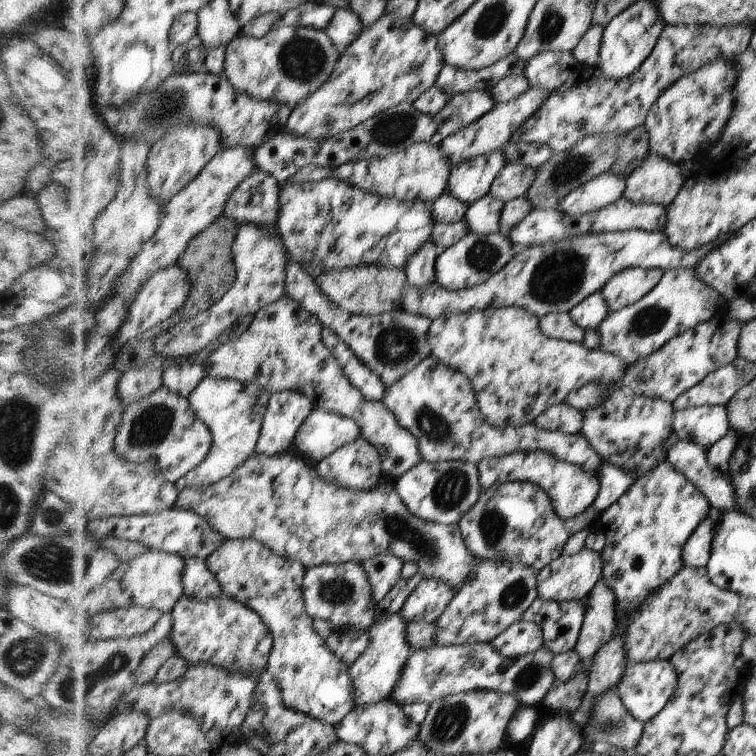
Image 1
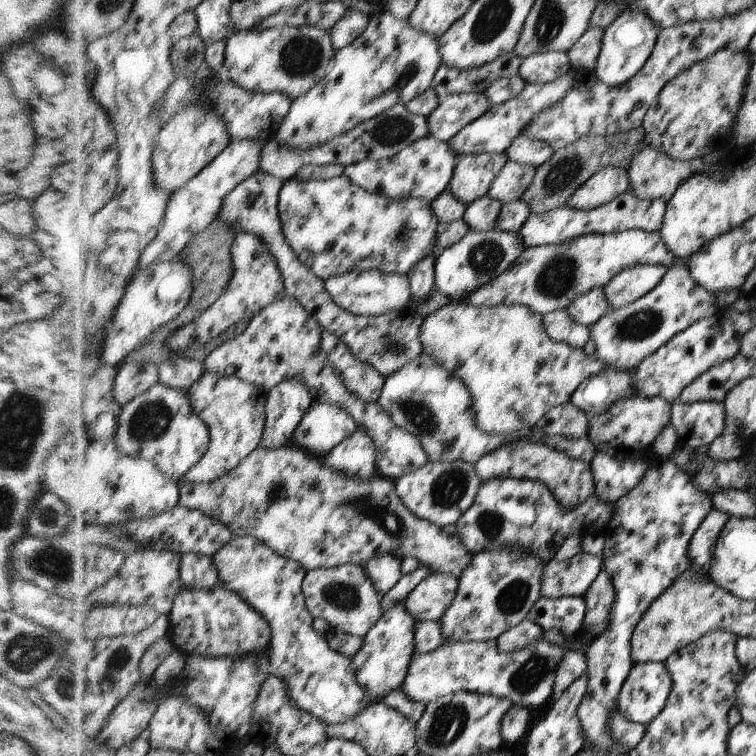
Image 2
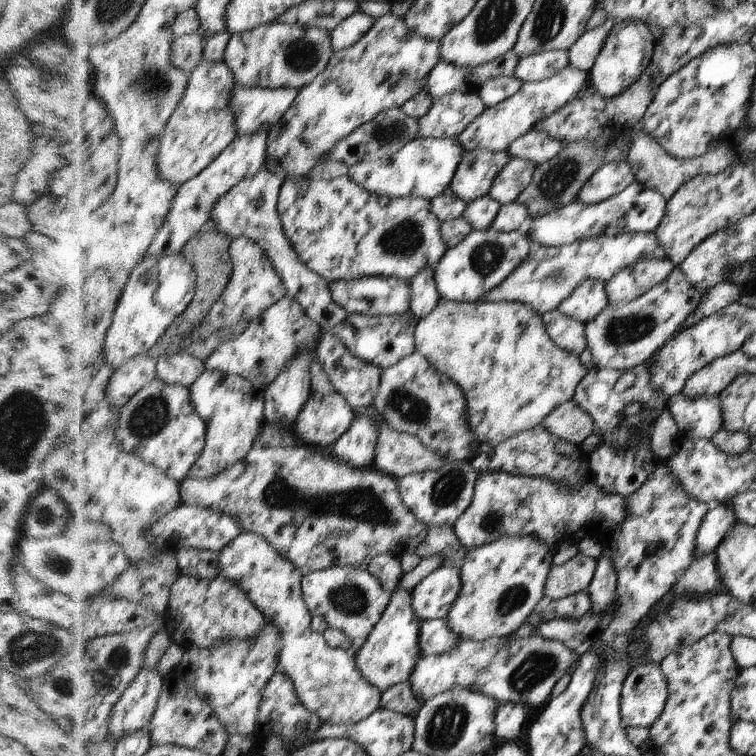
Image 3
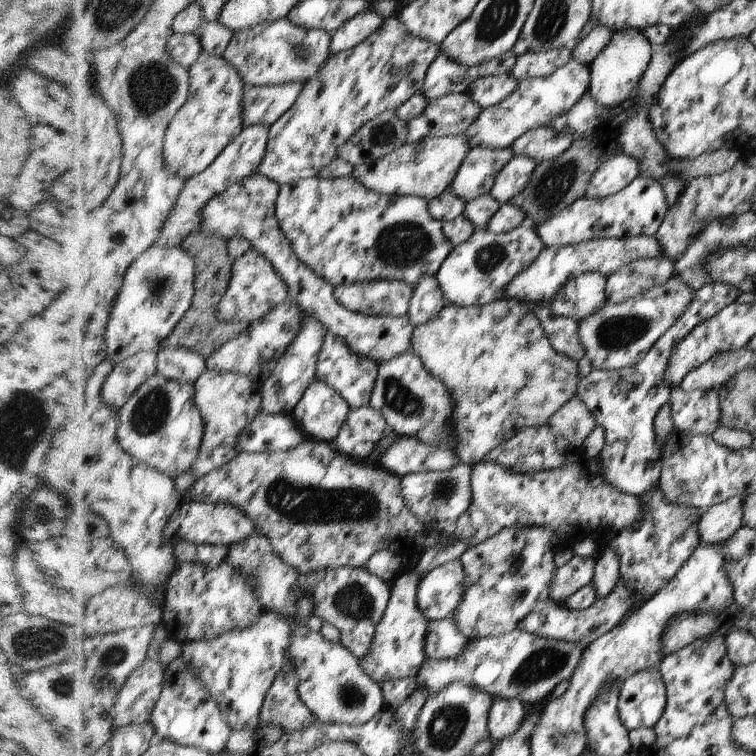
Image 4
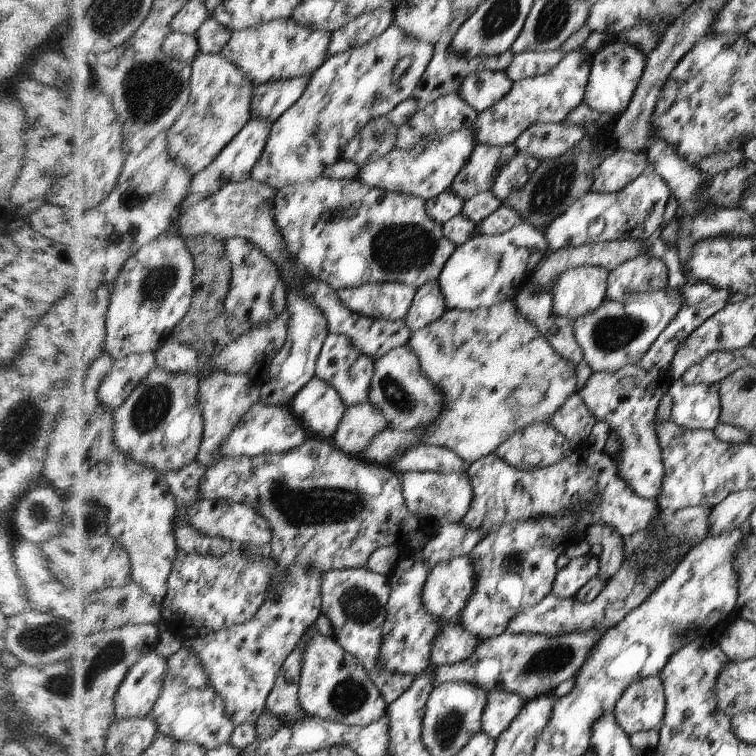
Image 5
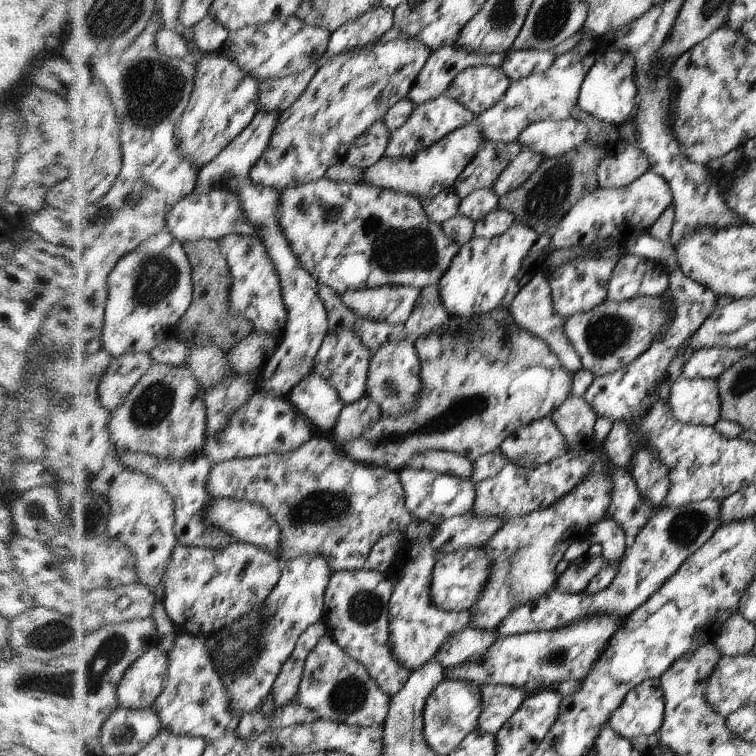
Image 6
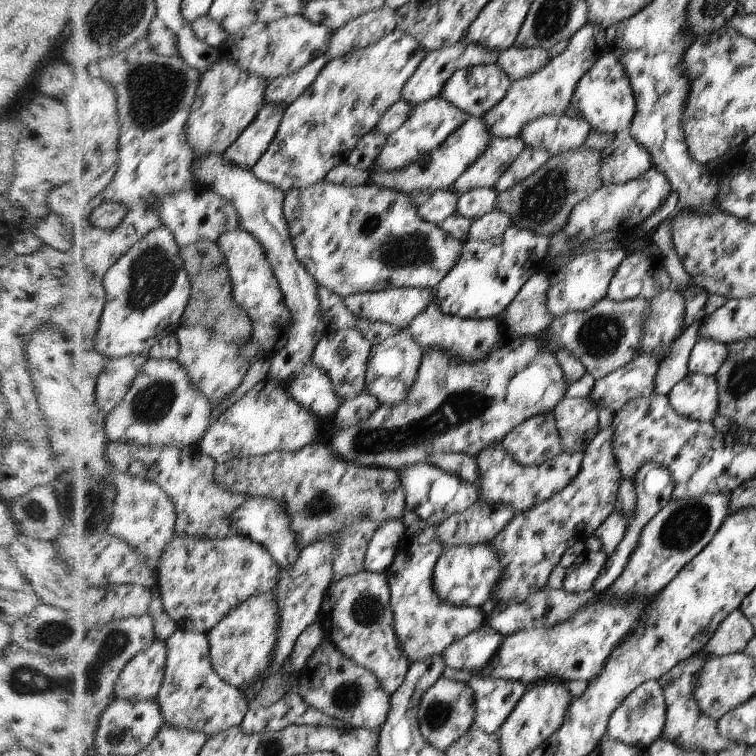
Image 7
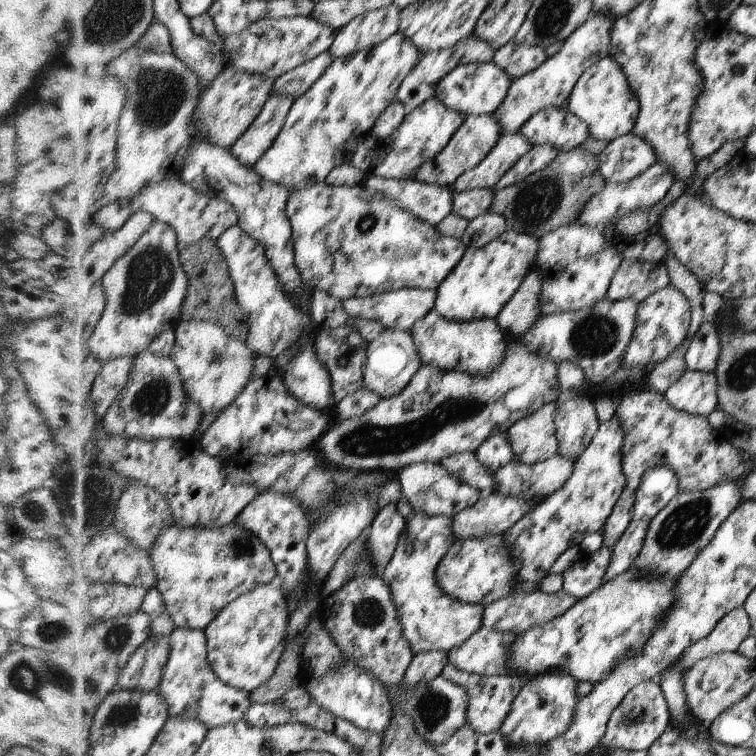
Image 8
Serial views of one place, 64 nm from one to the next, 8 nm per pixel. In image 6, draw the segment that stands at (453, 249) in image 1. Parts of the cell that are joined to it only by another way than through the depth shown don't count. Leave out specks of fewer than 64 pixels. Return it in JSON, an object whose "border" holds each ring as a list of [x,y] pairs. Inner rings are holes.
{"border":[[[517,223],[512,225],[504,234],[492,238],[473,237],[472,241],[466,242],[460,247],[460,252],[453,258],[448,272],[438,282],[441,300],[448,314],[470,317],[492,313],[498,308],[509,308],[514,297],[521,292],[521,289],[525,288],[525,284],[528,284],[536,273],[548,269],[546,259],[552,251],[550,250],[552,248],[551,241],[551,234],[542,234],[534,230],[533,227]]]}

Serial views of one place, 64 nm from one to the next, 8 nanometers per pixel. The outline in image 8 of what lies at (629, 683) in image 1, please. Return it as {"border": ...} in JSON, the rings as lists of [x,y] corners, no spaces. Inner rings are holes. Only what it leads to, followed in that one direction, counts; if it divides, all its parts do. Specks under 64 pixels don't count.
{"border":[[[648,680],[634,686],[621,705],[613,711],[601,743],[609,752],[615,749],[648,752],[670,726],[670,722],[672,722],[672,716],[669,712],[668,700],[660,684]]]}

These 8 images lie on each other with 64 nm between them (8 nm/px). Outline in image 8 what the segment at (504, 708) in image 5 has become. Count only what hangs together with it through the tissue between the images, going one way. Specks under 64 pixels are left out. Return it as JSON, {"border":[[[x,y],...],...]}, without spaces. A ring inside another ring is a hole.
{"border":[[[450,662],[444,668],[441,676],[452,683],[464,687],[468,692],[468,718],[466,723],[476,732],[481,734],[494,733],[500,730],[506,716],[510,713],[512,702],[519,696],[524,686],[524,679],[518,675],[499,675],[488,677],[475,673],[468,673],[456,668]]]}

